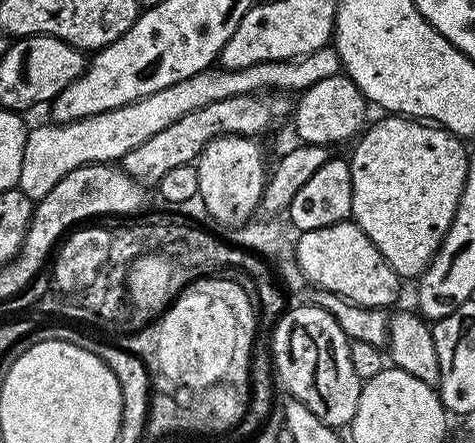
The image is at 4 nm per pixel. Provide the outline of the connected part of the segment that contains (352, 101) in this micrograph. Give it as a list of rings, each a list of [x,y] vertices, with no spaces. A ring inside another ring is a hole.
[[[345,73],[316,82],[302,91],[297,99],[292,107],[292,120],[294,119],[294,131],[299,135],[297,138],[304,143],[330,147],[335,145],[334,143],[344,142],[345,139],[353,140],[367,122],[368,100],[362,95],[362,90]]]

